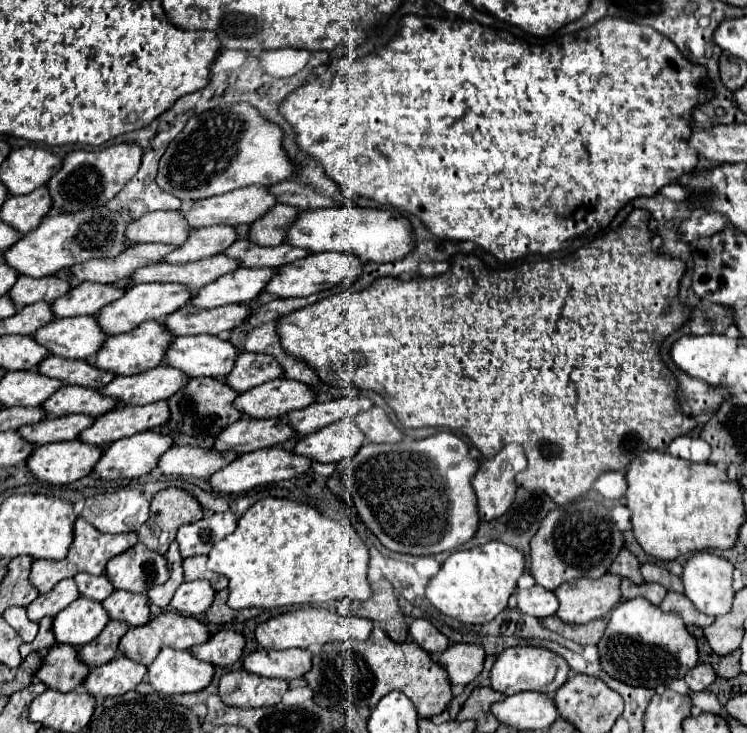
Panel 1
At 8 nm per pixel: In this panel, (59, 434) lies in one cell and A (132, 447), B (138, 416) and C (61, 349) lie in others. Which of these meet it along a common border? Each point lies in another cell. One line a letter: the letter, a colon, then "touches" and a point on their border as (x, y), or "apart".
A: apart
B: touches (87, 428)
C: apart

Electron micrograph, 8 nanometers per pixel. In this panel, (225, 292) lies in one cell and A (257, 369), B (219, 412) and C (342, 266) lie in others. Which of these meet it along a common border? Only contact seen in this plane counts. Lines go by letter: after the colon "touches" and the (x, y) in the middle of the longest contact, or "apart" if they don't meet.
A: apart
B: apart
C: touches (272, 279)

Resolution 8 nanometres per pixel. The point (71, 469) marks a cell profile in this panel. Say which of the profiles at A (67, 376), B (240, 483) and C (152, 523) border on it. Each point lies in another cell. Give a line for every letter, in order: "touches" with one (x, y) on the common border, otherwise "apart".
A: apart
B: apart
C: apart

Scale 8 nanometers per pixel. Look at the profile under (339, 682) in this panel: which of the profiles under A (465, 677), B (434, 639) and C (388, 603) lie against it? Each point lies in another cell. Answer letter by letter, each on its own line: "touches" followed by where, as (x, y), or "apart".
A: touches (444, 670)
B: touches (422, 647)
C: touches (389, 636)

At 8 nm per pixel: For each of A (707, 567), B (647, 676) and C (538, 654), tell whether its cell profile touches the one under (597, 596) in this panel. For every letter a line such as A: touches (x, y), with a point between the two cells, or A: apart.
A: apart
B: touches (613, 608)
C: apart

